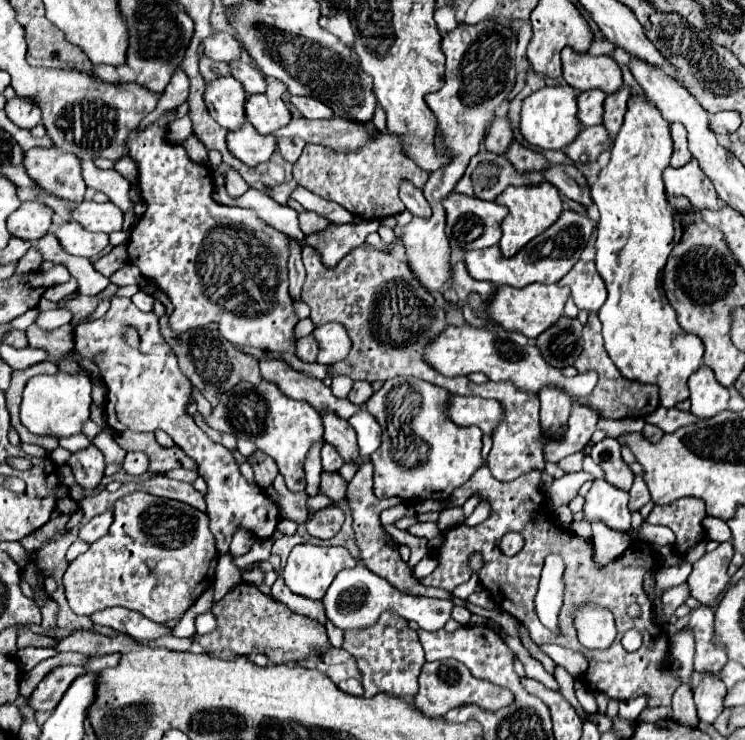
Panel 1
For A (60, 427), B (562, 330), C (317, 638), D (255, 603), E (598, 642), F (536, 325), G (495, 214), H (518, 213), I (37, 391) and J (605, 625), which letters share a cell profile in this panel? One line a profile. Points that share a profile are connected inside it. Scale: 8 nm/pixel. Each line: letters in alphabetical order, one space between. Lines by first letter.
A I
B
C D
E J
F
G
H

